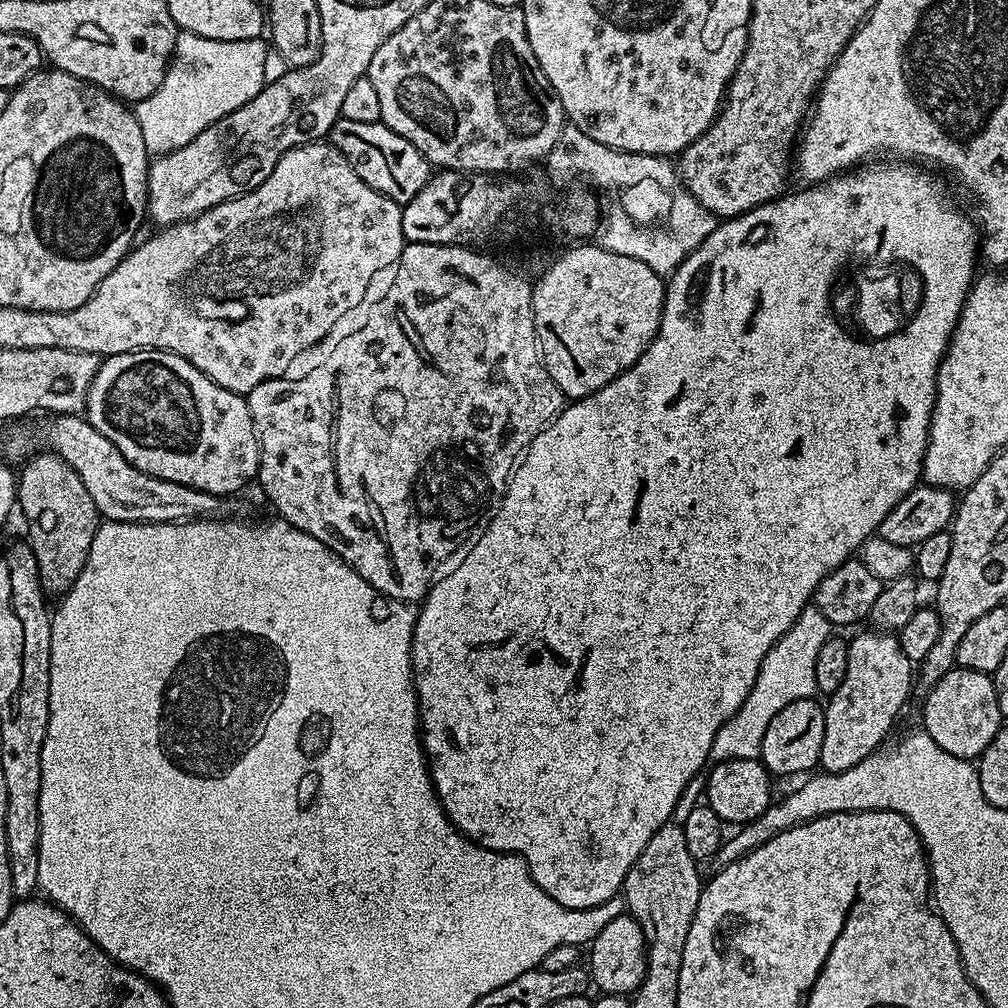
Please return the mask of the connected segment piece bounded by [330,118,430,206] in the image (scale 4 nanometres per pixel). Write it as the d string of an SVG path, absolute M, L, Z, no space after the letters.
M343 118L334 122L330 133L332 147L344 155L346 162L374 190L386 194L395 204L405 205L410 203L414 194L426 186L430 175L428 159L420 153L402 134L394 134L384 123L371 124L370 122L350 122Z

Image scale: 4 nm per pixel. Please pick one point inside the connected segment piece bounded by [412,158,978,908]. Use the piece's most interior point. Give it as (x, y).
(655, 541)

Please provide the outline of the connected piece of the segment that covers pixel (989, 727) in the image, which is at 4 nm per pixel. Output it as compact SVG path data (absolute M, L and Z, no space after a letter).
M959 666L951 668L936 685L927 689L925 696L928 697L924 700L923 731L928 732L930 738L934 738L934 742L938 742L938 746L942 746L946 754L954 754L963 760L975 761L984 753L986 746L994 742L994 738L1000 732L1002 717L998 710L998 694L994 690L989 673Z

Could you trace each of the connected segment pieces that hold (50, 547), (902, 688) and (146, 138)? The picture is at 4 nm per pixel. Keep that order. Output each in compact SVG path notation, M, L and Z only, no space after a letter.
M42 452L23 461L24 469L19 469L16 481L16 498L18 512L28 523L26 540L38 562L40 586L49 597L60 598L72 589L78 574L82 574L102 517L94 506L94 498L90 498L90 490L82 486L82 478L54 452Z
M879 630L860 632L848 640L848 665L846 678L842 678L842 686L827 697L824 717L826 718L826 734L822 738L822 754L819 767L825 772L841 772L850 770L850 766L858 766L871 752L876 751L889 739L888 731L892 723L900 716L908 695L914 688L914 662L902 654L902 646L895 635Z
M181 31L177 35L171 62L158 90L150 94L149 98L137 101L134 106L136 121L142 129L142 138L149 155L164 155L188 145L202 130L208 129L226 114L254 98L264 88L265 83L277 81L287 71L287 64L275 50L268 51L267 55L266 50L268 51L267 41L261 37L226 42Z

